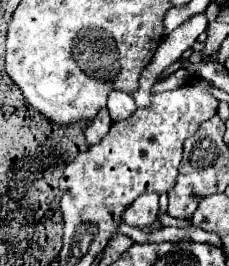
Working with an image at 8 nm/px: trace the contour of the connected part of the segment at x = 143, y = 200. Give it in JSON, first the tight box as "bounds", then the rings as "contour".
{"bounds":[122,192,158,230],"contour":[[[144,192],[140,194],[122,214],[122,222],[134,228],[142,228],[148,230],[156,224],[156,216],[158,216],[158,196],[152,192]]]}

